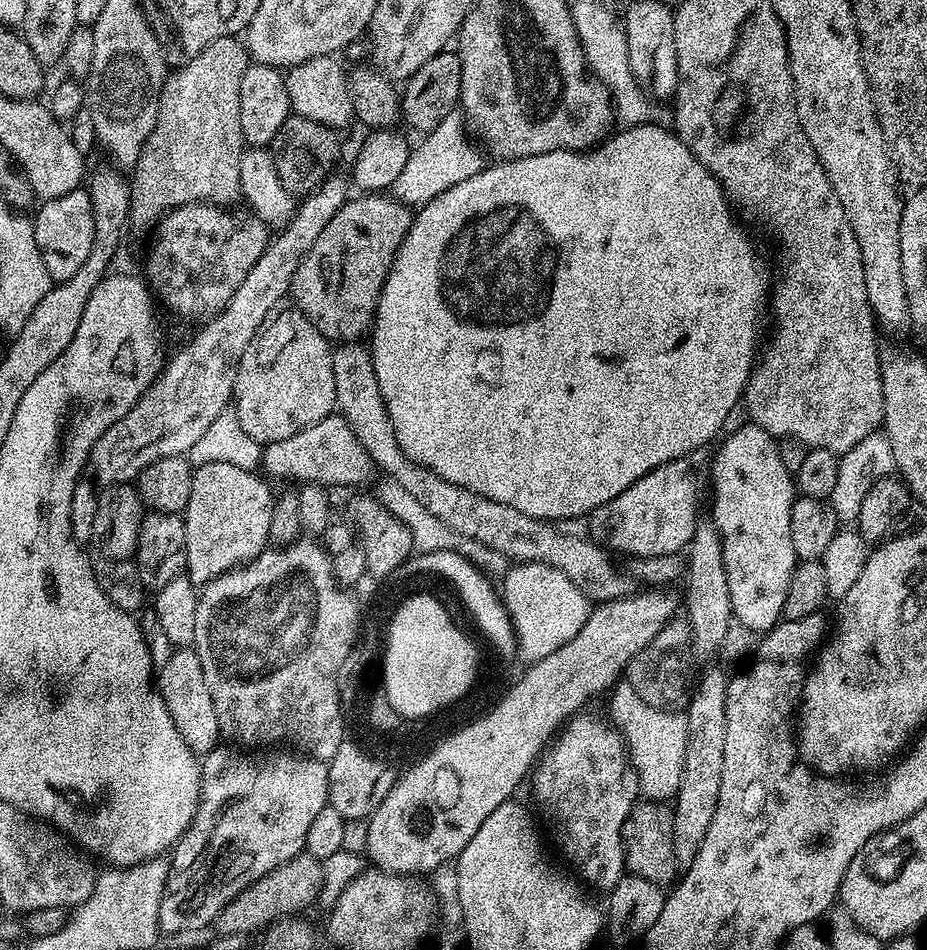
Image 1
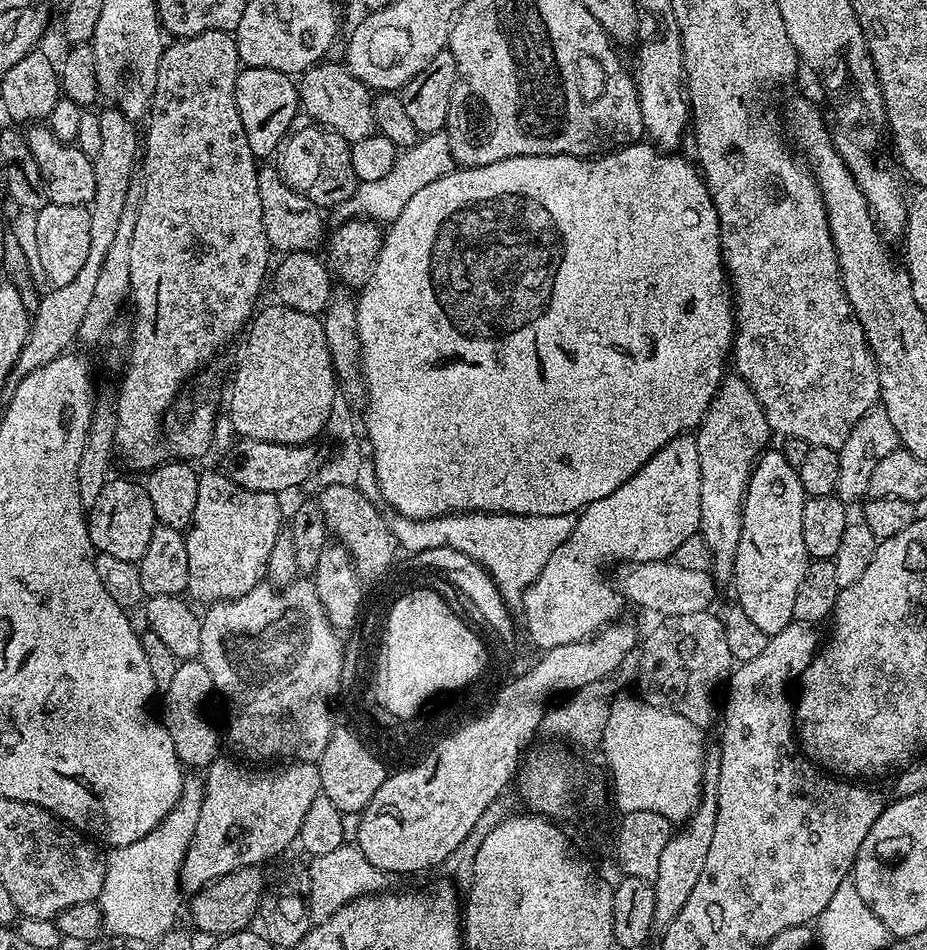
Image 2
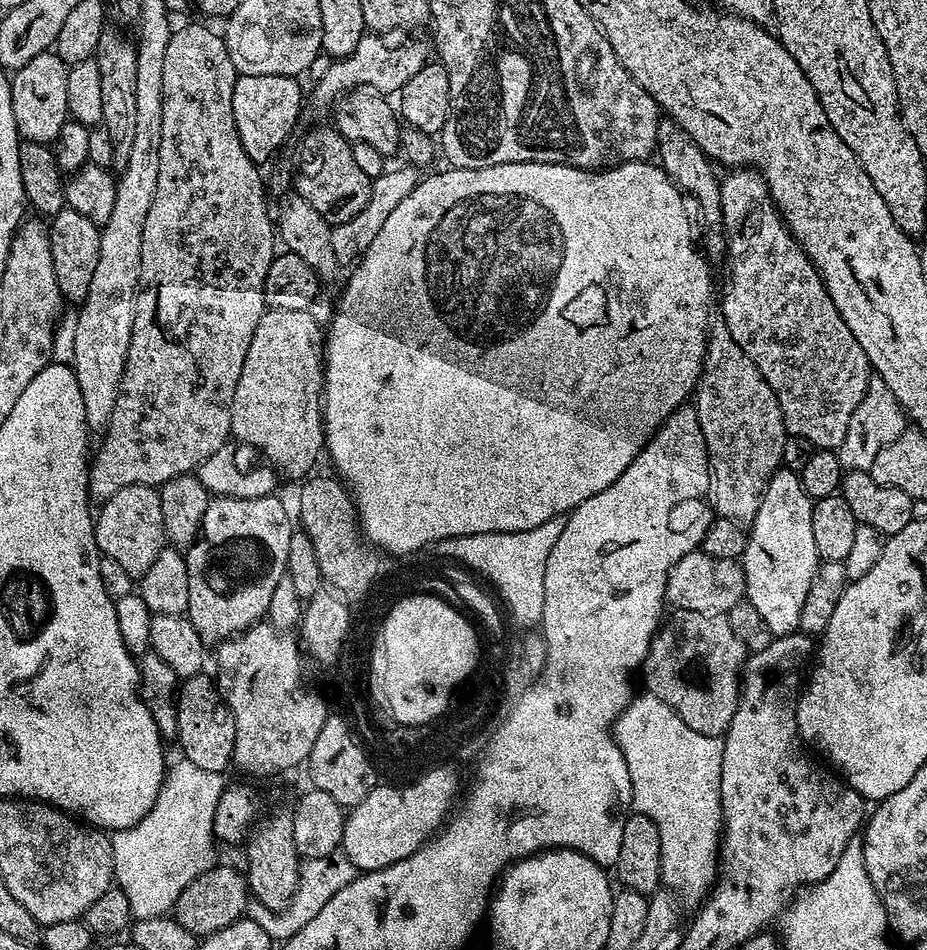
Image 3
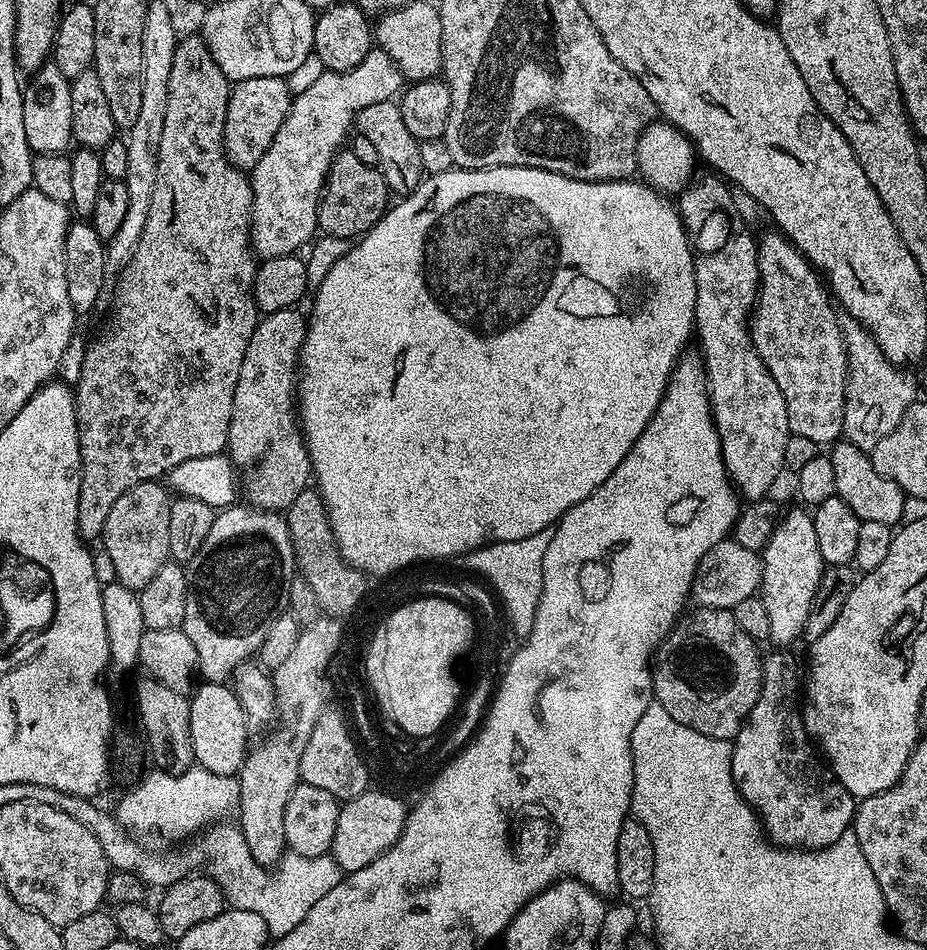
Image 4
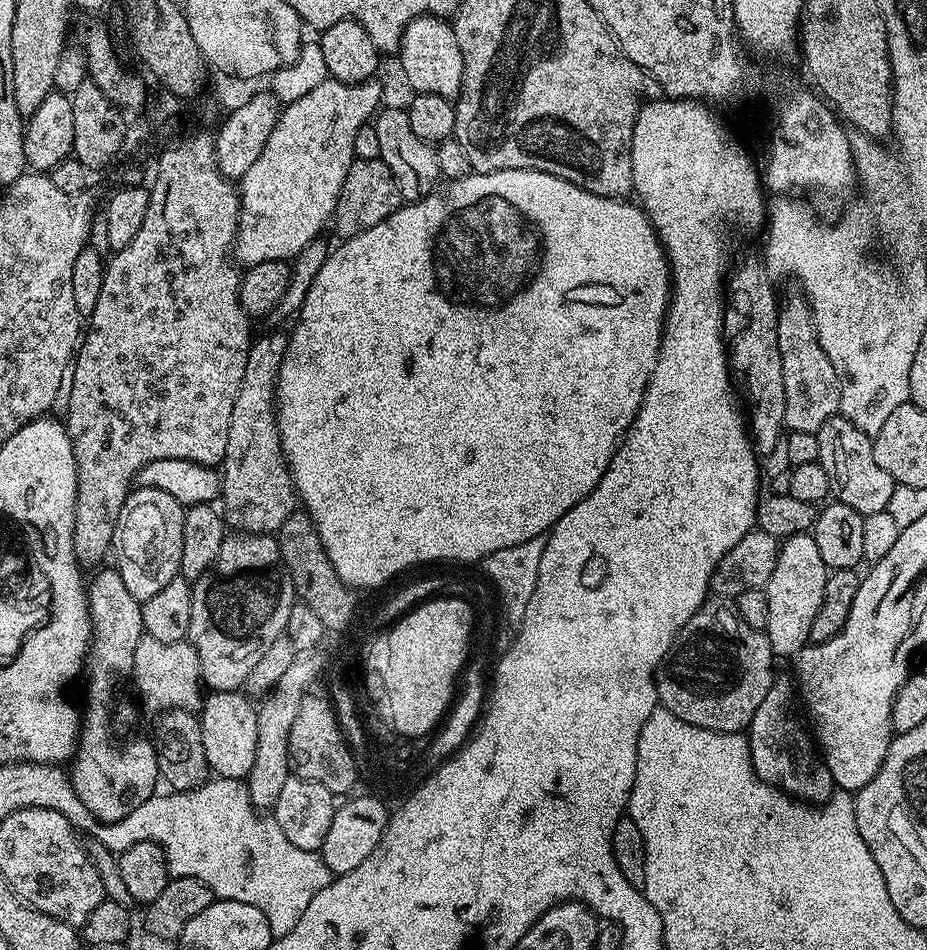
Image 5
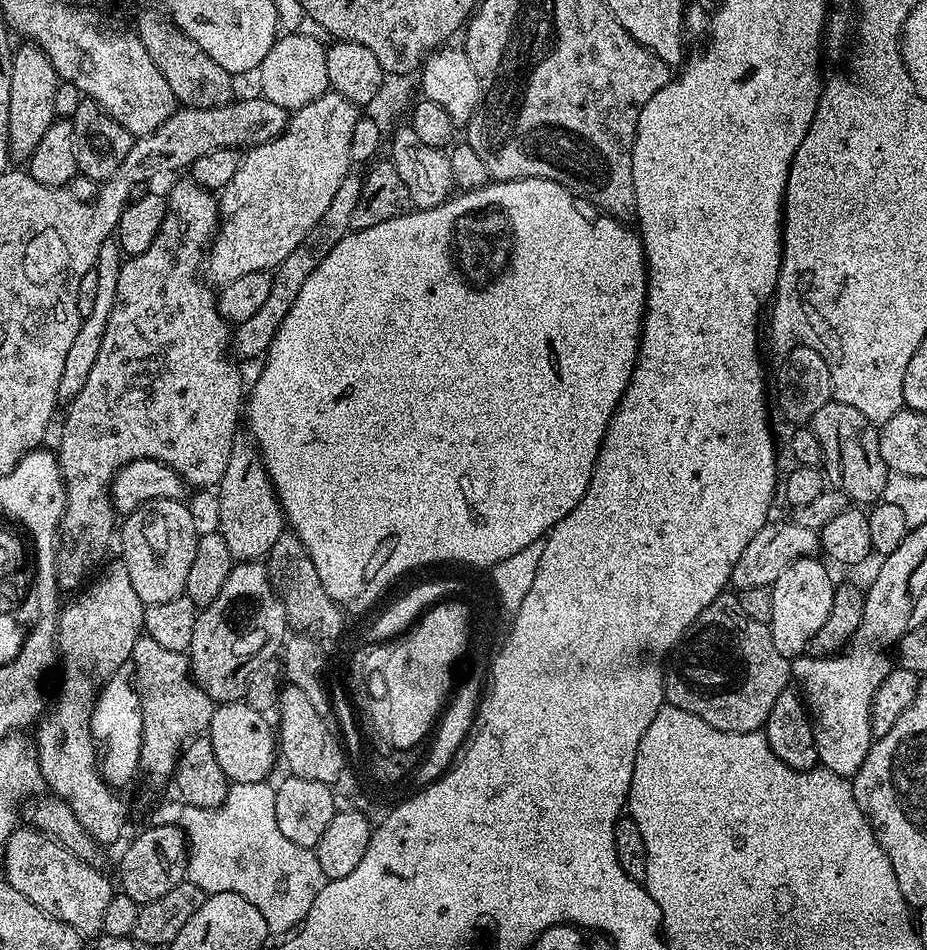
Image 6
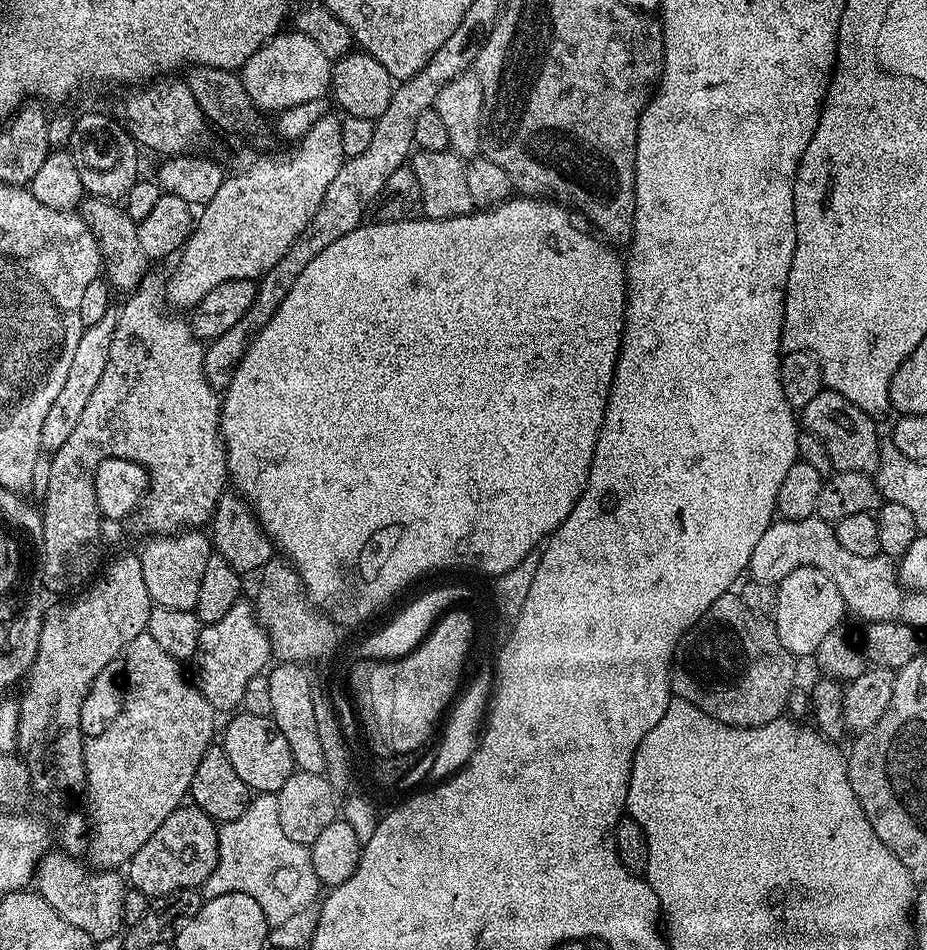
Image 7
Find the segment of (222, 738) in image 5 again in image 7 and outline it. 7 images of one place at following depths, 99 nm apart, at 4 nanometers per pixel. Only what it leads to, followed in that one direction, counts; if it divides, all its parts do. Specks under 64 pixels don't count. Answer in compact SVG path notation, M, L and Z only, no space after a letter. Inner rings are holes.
M240 710L232 718L222 728L222 747L226 758L230 758L230 766L234 766L238 778L242 778L242 782L246 782L253 793L280 792L286 778L297 771L294 754L290 754L290 746L286 743L282 730L278 730L271 716L259 716Z

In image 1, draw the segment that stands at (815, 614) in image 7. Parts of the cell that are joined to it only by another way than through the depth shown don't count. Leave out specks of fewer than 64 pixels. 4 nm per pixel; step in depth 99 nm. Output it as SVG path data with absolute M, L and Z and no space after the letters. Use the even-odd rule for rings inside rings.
M745 422L737 432L730 432L719 441L720 449L712 464L710 519L720 530L722 556L726 562L726 586L730 586L730 606L735 623L757 634L766 634L780 623L784 615L786 590L798 563L794 541L790 539L790 510L798 489L794 474L782 463L777 437L751 422Z

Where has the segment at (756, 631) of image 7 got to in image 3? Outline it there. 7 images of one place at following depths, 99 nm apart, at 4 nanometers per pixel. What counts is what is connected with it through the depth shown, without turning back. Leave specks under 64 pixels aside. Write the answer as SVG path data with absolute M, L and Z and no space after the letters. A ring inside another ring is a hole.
M697 612L671 613L657 631L642 665L644 684L651 695L662 698L690 730L723 737L740 704L746 649L724 616Z

